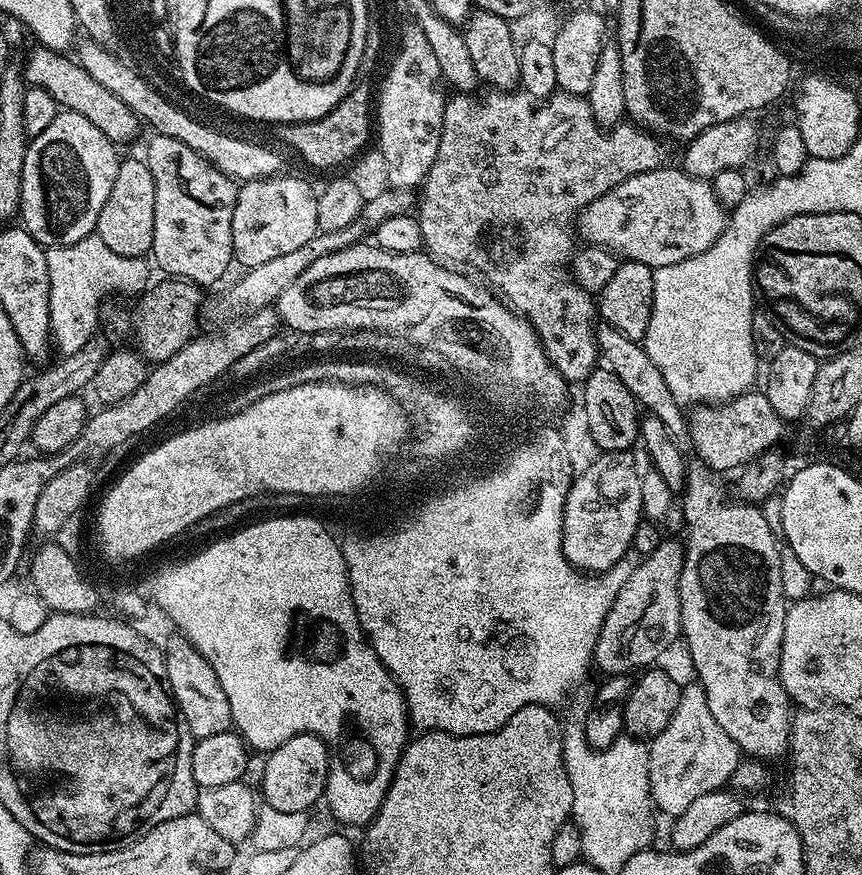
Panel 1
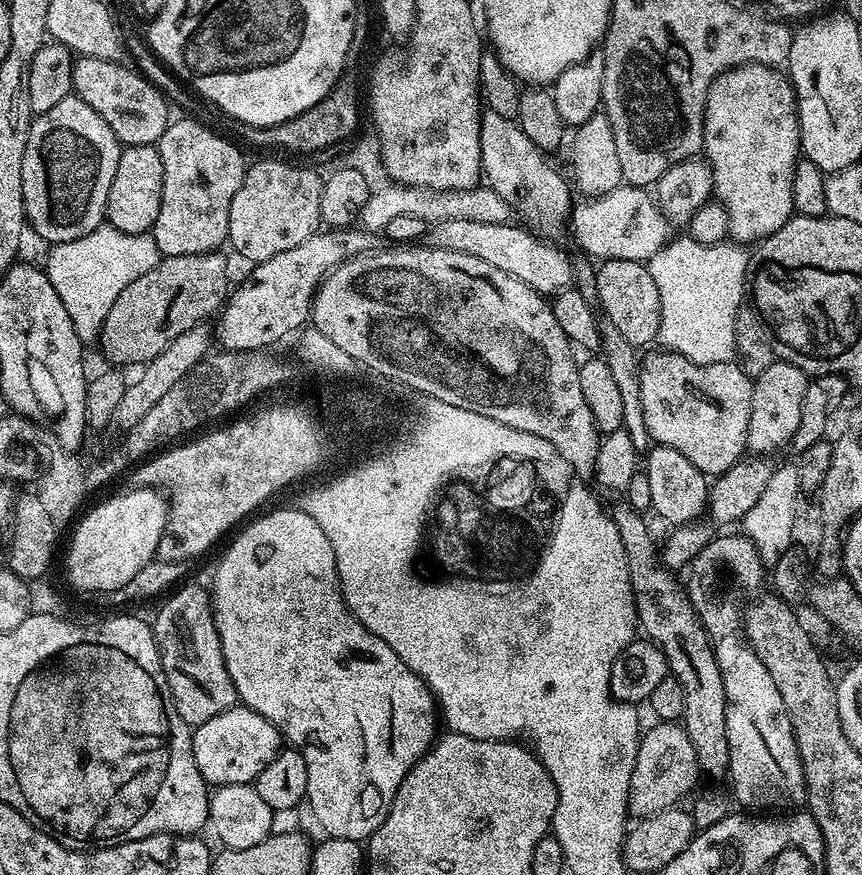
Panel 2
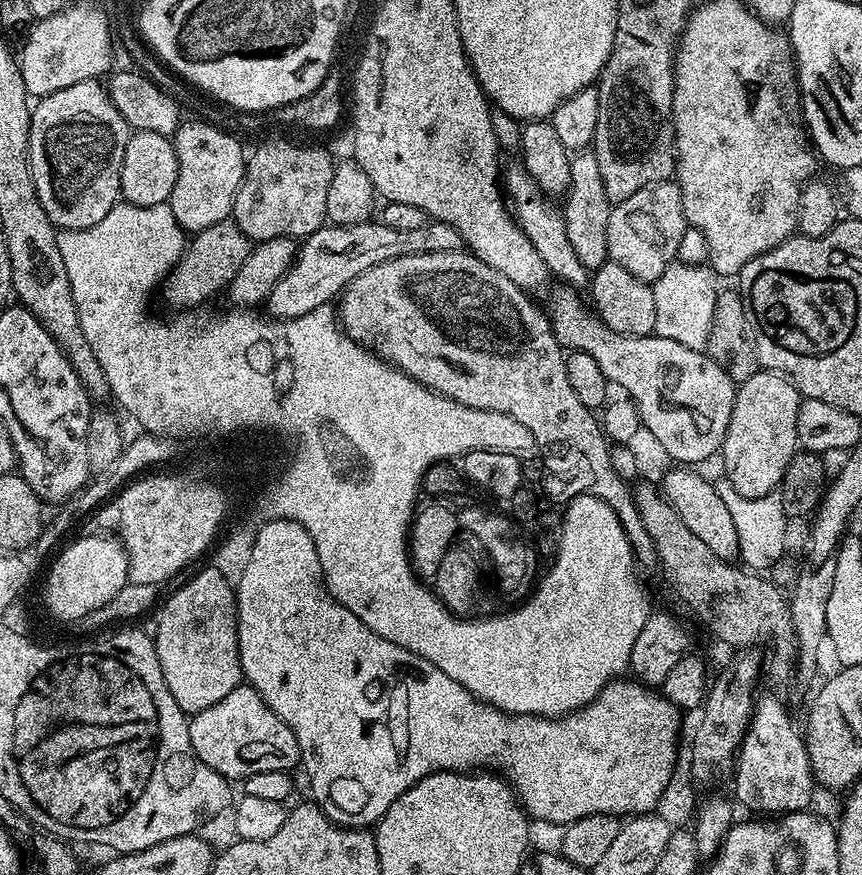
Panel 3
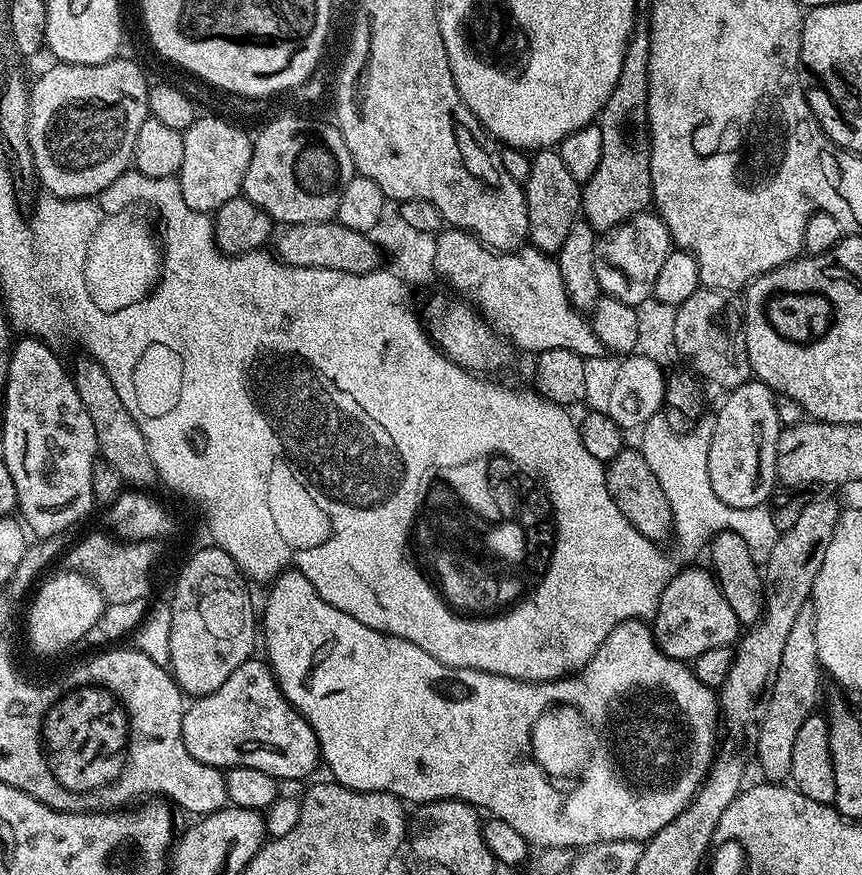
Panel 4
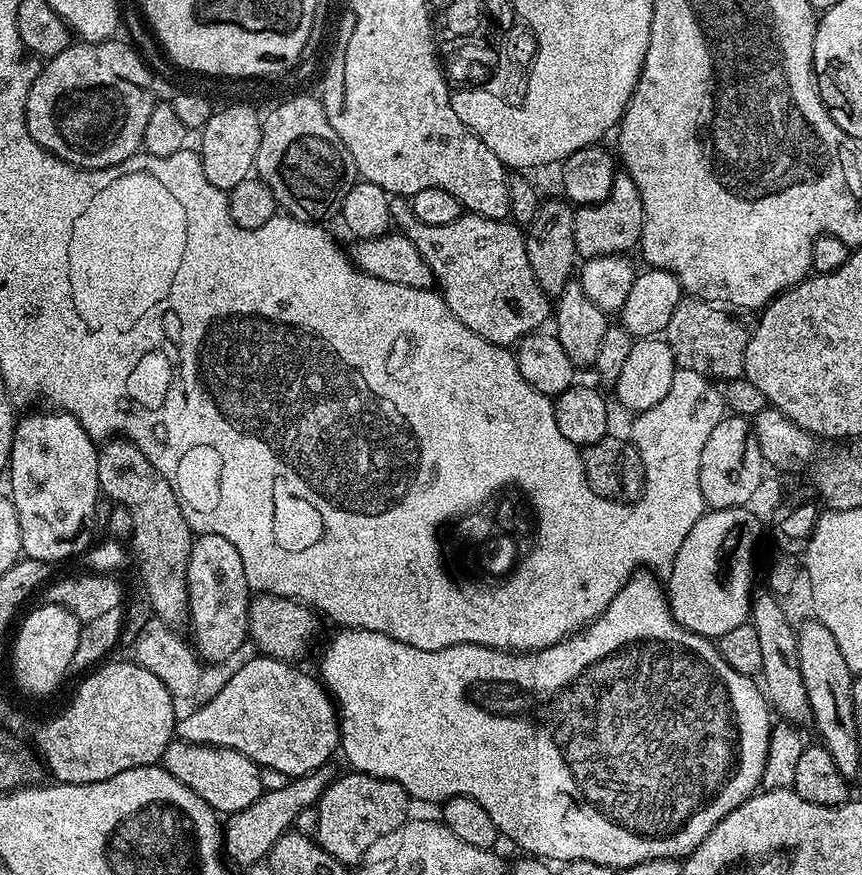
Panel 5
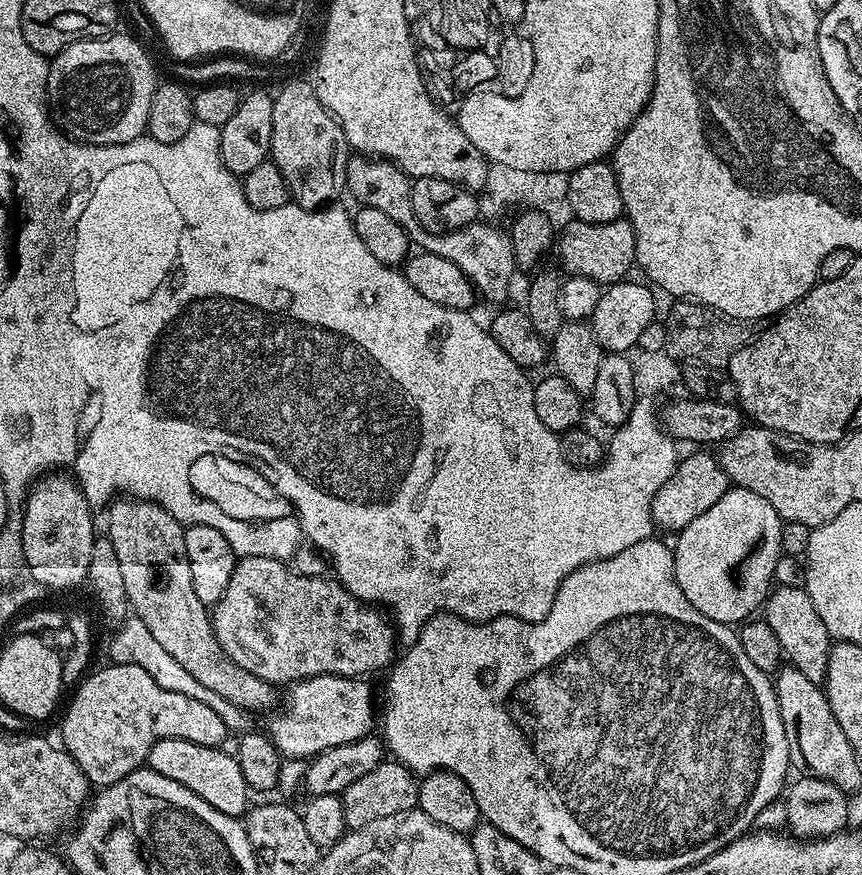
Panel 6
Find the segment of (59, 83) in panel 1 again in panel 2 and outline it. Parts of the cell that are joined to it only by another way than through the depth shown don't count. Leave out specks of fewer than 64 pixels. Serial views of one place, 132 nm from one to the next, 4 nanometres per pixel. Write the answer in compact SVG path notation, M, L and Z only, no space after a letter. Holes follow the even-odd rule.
M76 56L72 62L72 92L80 96L86 106L102 114L106 126L114 130L121 145L156 144L170 123L169 101L147 77L122 65L114 60Z

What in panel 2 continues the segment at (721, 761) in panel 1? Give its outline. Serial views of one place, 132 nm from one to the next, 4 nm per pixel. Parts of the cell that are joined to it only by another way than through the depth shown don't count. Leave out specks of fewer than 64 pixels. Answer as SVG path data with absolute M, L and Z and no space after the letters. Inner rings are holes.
M661 721L641 735L635 769L632 772L632 789L628 795L629 817L644 819L679 805L680 801L700 779L697 752L688 732L676 722Z

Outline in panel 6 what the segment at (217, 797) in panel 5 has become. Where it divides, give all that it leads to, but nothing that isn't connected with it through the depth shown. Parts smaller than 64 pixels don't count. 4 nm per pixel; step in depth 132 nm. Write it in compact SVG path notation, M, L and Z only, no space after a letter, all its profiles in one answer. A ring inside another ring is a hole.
M166 738L152 747L146 764L158 774L166 774L166 778L174 778L174 782L186 786L186 790L198 794L202 802L210 802L214 810L222 810L222 814L240 818L250 808L250 787L243 777L242 766L237 757L231 751L228 753L223 752L224 750L220 746L211 748L182 738Z

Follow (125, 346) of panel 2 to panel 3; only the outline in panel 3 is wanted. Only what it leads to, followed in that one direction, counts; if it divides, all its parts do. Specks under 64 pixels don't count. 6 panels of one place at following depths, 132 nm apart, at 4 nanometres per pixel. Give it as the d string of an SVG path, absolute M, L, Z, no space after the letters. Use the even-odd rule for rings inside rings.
M229 218L214 226L206 226L206 230L195 233L187 241L179 262L172 267L163 285L164 300L172 310L196 310L203 300L211 298L215 292L223 293L231 284L234 274L238 274L242 262L252 252L253 241Z

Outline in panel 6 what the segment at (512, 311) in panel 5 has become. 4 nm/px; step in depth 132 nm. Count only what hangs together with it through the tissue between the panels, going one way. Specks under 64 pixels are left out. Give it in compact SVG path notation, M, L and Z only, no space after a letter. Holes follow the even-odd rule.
M353 155L346 166L346 178L348 179L347 191L357 201L357 205L382 210L406 230L409 241L417 249L430 254L442 254L442 258L450 258L462 274L470 278L470 282L476 287L477 293L488 300L504 300L508 296L508 283L512 275L518 272L516 267L516 255L512 249L512 238L507 231L495 228L492 224L480 224L473 222L462 226L453 232L431 232L426 230L414 218L412 209L412 180L399 166L391 160L381 160L370 156Z

